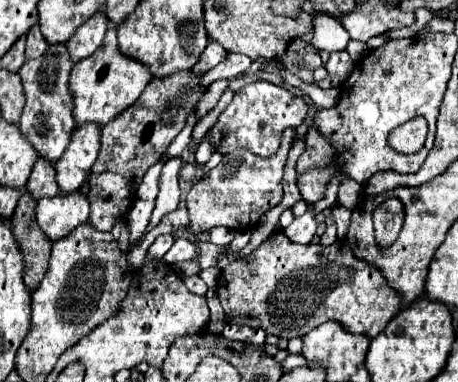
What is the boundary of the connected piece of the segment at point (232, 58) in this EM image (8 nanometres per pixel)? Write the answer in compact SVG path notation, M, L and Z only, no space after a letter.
M228 53L228 57L220 65L216 65L214 69L210 69L204 75L202 85L208 87L216 79L232 79L238 73L244 73L250 67L250 63L252 63L252 59L250 57L244 57L242 53Z

